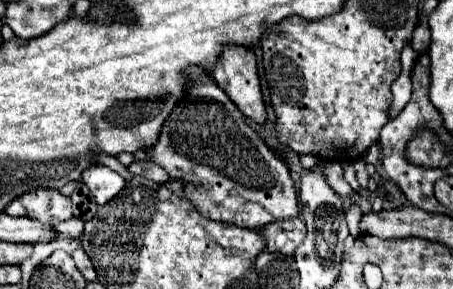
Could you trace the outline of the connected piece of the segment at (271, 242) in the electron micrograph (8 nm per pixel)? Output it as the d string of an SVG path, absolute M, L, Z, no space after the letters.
M295 217L287 221L275 221L259 229L265 237L265 251L279 251L281 255L293 255L295 247L305 239L305 223Z

